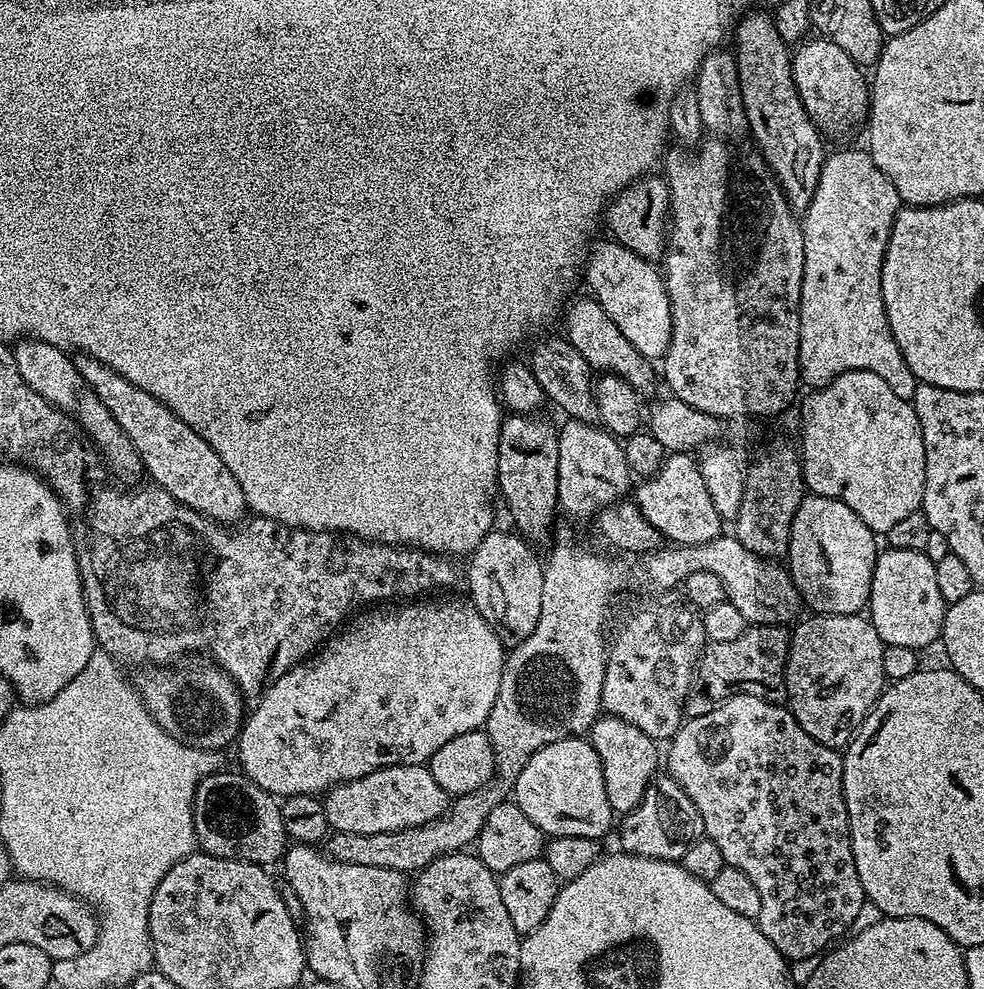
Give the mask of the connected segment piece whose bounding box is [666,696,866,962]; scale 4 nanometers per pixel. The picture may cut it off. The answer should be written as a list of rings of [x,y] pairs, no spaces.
[[[731,696],[730,699],[717,704],[714,710],[685,719],[680,729],[672,736],[667,748],[667,775],[673,776],[678,786],[682,786],[686,794],[690,794],[694,806],[698,806],[698,814],[702,814],[704,823],[704,836],[712,840],[714,846],[718,846],[718,850],[722,850],[724,863],[743,870],[754,882],[754,887],[758,889],[758,895],[762,898],[762,910],[758,921],[760,929],[762,934],[766,934],[766,938],[770,938],[770,942],[774,942],[774,946],[782,953],[785,960],[795,962],[795,960],[808,960],[811,956],[819,957],[829,945],[839,941],[841,939],[839,936],[859,918],[860,911],[866,908],[866,897],[862,890],[862,882],[858,878],[858,866],[854,866],[854,850],[850,842],[850,826],[844,801],[843,755],[837,749],[810,738],[810,734],[806,734],[806,730],[798,726],[794,714],[784,704],[771,704],[753,696]]]

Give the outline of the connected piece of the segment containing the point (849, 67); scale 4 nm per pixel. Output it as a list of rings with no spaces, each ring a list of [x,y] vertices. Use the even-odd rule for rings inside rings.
[[[823,38],[805,39],[795,45],[791,53],[792,77],[796,83],[798,94],[802,98],[802,106],[808,111],[808,116],[814,121],[825,137],[844,136],[851,128],[856,128],[868,119],[868,106],[870,103],[870,84],[863,76],[861,65],[852,61],[850,54],[842,50],[842,46],[834,46],[834,42]]]

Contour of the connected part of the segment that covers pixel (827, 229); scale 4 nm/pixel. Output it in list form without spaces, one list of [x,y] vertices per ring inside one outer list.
[[[844,148],[833,156],[832,153],[825,155],[818,188],[814,190],[810,206],[802,214],[804,269],[800,295],[800,374],[809,389],[825,388],[831,380],[847,372],[866,370],[878,374],[878,378],[882,378],[898,398],[909,402],[914,398],[918,381],[910,366],[906,366],[898,342],[894,342],[886,318],[886,306],[882,302],[880,273],[894,218],[901,207],[902,201],[894,182],[878,170],[867,151]]]

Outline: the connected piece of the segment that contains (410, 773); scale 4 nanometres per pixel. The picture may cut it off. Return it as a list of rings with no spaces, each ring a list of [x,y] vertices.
[[[399,764],[389,768],[374,770],[374,774],[366,774],[347,784],[338,784],[329,788],[323,797],[328,826],[332,832],[353,832],[354,834],[382,834],[386,830],[402,830],[437,820],[450,803],[448,793],[434,782],[434,774],[422,764]]]

